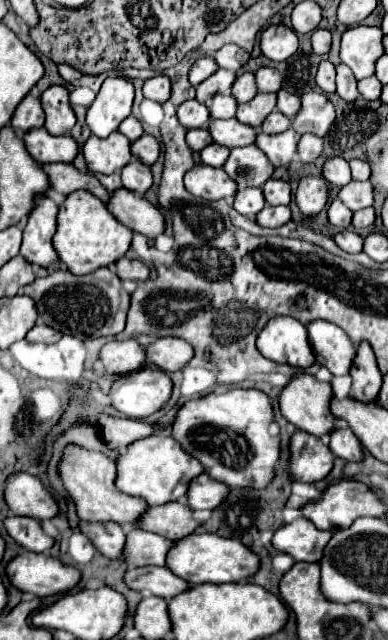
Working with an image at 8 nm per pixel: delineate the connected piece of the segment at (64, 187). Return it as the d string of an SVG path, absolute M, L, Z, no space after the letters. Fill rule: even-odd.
M43 164L43 170L49 176L49 192L57 204L61 204L67 194L81 188L93 192L103 202L109 198L109 192L103 186L99 188L99 180L93 174L83 174L73 164Z

